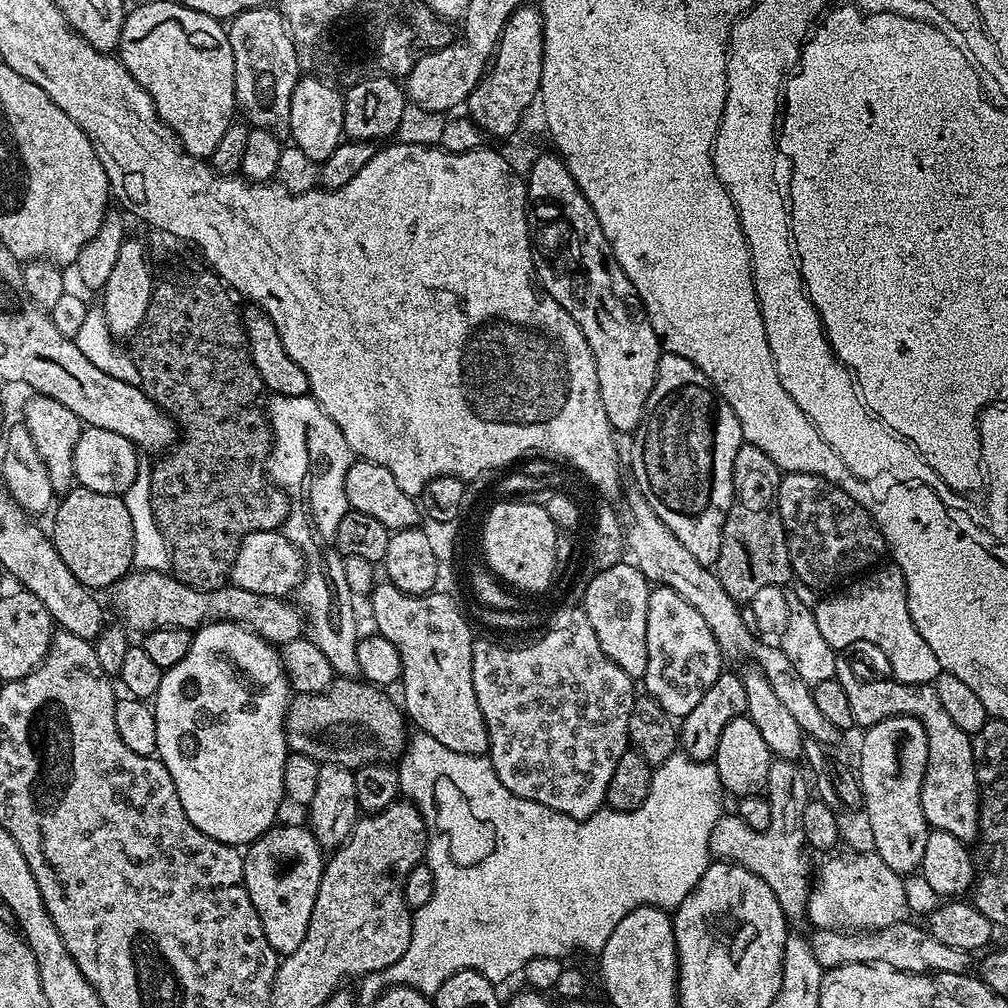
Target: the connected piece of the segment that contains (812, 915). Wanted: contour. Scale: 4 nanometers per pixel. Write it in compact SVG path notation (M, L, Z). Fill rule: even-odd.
M875 850L867 851L856 854L838 854L826 861L821 870L819 867L816 879L808 891L805 912L805 917L814 924L813 927L834 930L875 930L905 923L911 917L905 879L896 871L891 870Z

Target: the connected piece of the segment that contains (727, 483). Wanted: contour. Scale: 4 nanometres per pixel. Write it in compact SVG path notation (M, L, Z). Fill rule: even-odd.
M664 352L658 362L654 390L650 390L650 398L646 402L644 417L640 425L637 426L631 440L632 476L636 479L635 487L643 494L644 501L648 503L650 510L654 510L654 514L658 514L658 518L662 518L662 522L666 522L666 526L670 526L670 534L674 534L674 538L678 538L678 542L682 542L682 546L686 546L686 550L690 550L690 554L694 554L694 558L698 558L698 562L709 566L715 565L718 558L718 550L722 550L722 534L724 533L726 514L730 510L734 499L734 489L732 486L734 454L738 454L740 445L744 443L742 426L738 422L738 418L734 418L734 410L730 410L730 406L720 397L720 393L716 391L716 387L712 385L710 378L706 378L704 371L693 360L678 358L678 354Z

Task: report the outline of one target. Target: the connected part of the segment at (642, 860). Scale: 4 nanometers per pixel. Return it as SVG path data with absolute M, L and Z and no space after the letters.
M416 734L409 739L406 751L398 760L398 771L400 773L401 793L411 803L416 805L416 809L422 814L422 818L428 827L428 850L426 862L434 874L434 890L430 902L426 906L415 909L412 914L412 933L410 934L410 946L406 946L406 954L398 958L392 966L384 969L383 972L371 972L370 975L363 977L359 981L360 994L358 993L359 1003L370 1006L380 993L389 986L403 986L413 988L424 993L425 996L435 997L436 992L455 972L462 970L474 970L480 972L487 980L501 982L508 980L512 975L523 973L524 967L532 958L540 958L543 955L567 958L571 952L592 952L599 954L606 946L606 938L610 938L610 933L614 931L614 926L630 914L630 910L638 910L641 906L650 906L665 910L676 909L698 886L698 878L710 863L710 830L719 822L722 809L720 809L720 796L722 789L718 770L715 763L707 760L696 760L693 756L688 756L684 751L677 750L666 758L666 762L655 765L652 781L650 782L650 794L646 794L646 802L638 806L638 810L633 812L619 812L607 806L600 808L588 820L575 820L558 810L550 810L550 806L542 806L538 802L530 802L526 798L518 798L518 794L510 794L502 782L498 782L498 774L494 774L492 761L487 755L471 756L470 754L458 754L458 750L446 750L442 742L434 742L434 738L423 734Z

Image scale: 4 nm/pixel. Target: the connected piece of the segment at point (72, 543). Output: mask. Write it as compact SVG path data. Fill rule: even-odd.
M76 486L59 497L55 512L56 517L52 520L52 528L50 527L50 539L62 562L66 562L66 570L70 570L70 574L74 574L78 582L93 590L108 590L133 571L134 525L130 523L130 510L126 510L123 495L98 494L98 490Z

